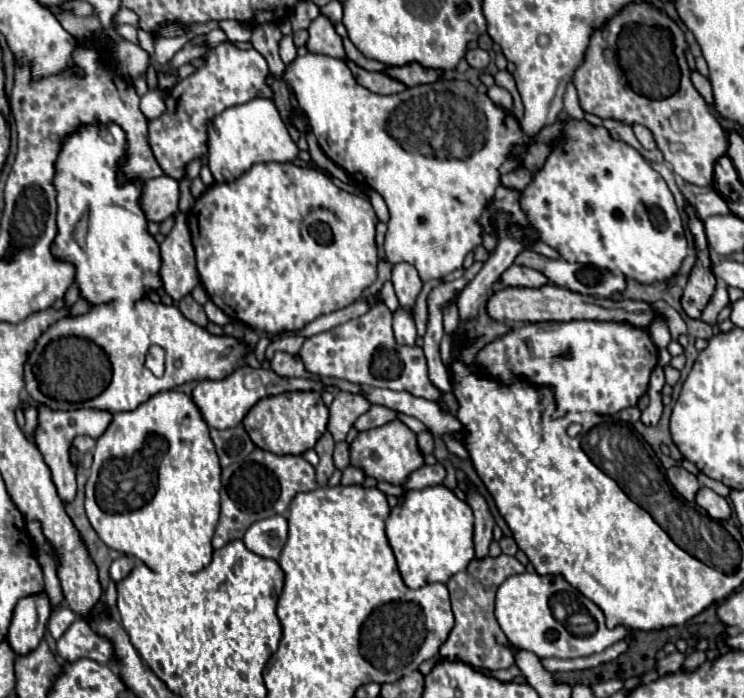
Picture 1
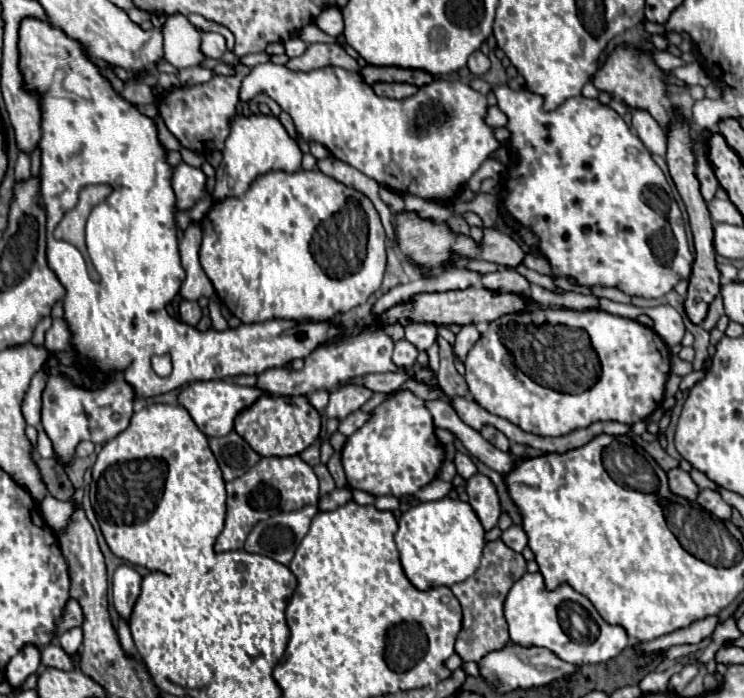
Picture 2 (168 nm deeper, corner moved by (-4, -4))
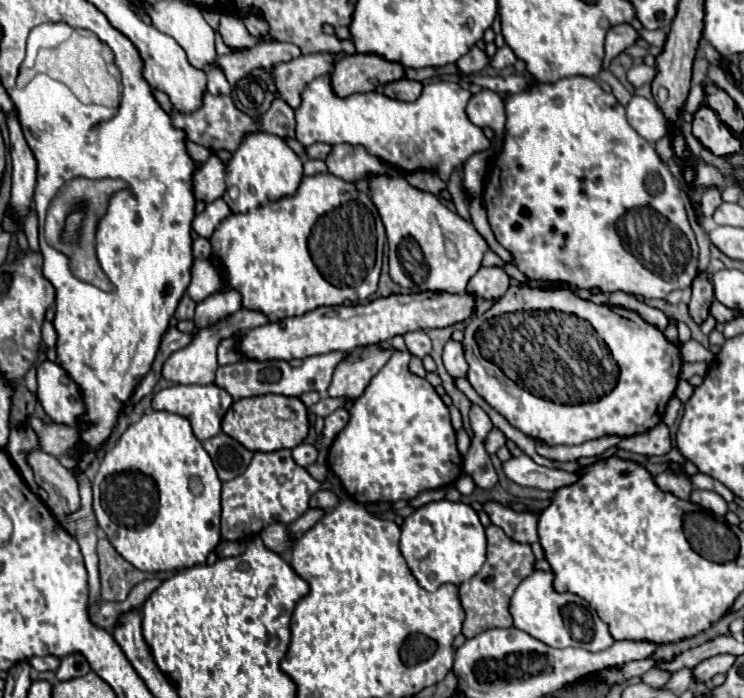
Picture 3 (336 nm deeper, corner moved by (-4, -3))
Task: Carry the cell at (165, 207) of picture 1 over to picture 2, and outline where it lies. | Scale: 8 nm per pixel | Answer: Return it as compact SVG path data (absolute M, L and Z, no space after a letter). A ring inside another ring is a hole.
M180 163L174 169L172 187L176 193L178 209L190 209L196 201L200 201L206 195L206 175L198 167Z

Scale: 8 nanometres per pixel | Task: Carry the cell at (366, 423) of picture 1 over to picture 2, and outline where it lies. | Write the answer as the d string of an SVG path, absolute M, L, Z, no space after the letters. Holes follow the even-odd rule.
M354 411L354 413L350 413L346 419L342 419L342 421L340 421L338 431L340 431L342 435L346 435L346 437L348 437L348 435L352 435L356 429L360 429L368 417L370 417L370 415L368 415L368 413L364 413L364 411Z

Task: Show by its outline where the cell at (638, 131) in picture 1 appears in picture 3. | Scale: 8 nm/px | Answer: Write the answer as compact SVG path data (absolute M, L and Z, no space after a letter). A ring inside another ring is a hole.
M632 96L630 104L626 106L626 116L628 116L630 126L652 146L668 134L666 118L662 116L662 112L654 104L654 100L646 100L642 96Z

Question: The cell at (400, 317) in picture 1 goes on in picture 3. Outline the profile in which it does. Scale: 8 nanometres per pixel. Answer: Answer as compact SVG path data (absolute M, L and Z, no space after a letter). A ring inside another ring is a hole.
M394 350L386 366L374 376L366 392L354 400L348 426L334 438L328 452L328 466L340 478L344 492L362 504L410 500L424 490L446 486L458 480L462 470L462 456L456 450L456 432L450 424L446 404L434 392L428 380L412 376L408 370L412 354L408 350Z

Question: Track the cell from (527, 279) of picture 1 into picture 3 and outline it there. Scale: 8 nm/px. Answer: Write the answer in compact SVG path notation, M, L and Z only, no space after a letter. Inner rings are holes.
M480 268L468 282L468 292L478 298L500 298L510 288L510 276L502 268Z

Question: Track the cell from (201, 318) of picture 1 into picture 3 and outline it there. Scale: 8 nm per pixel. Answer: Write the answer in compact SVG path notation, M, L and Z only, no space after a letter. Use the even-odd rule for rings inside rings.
M184 294L178 308L176 308L176 318L178 320L190 320L190 318L194 318L194 310L196 310L196 302L188 294Z

